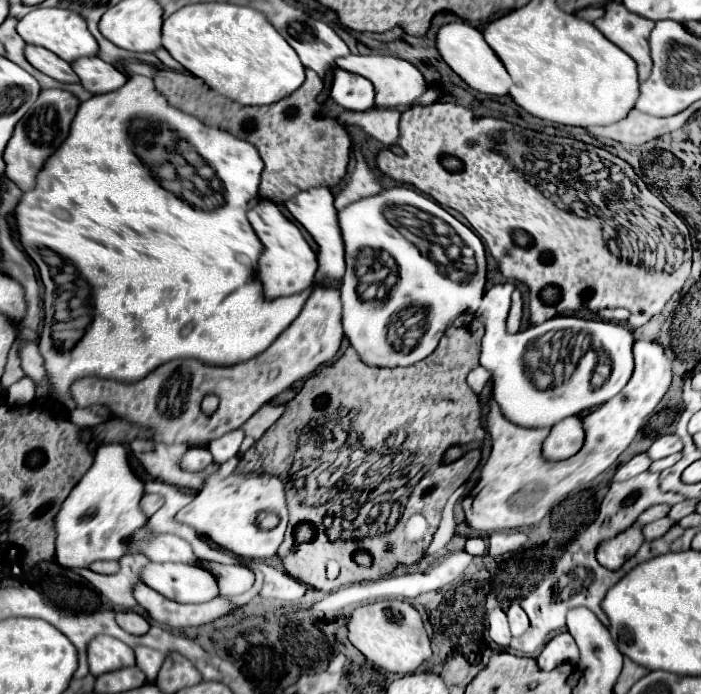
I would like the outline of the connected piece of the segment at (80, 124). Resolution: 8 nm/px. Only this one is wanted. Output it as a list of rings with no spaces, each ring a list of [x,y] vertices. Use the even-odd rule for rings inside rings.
[[[133,75],[121,89],[113,93],[93,95],[79,105],[79,111],[71,123],[69,137],[45,161],[45,167],[36,177],[33,191],[23,193],[15,209],[21,243],[25,243],[25,247],[51,247],[53,251],[69,259],[80,277],[92,286],[94,305],[91,325],[83,331],[77,331],[73,325],[63,325],[67,321],[55,319],[53,323],[49,323],[49,319],[45,319],[39,341],[53,389],[63,397],[69,411],[75,409],[75,403],[69,395],[69,385],[77,377],[93,375],[117,381],[139,381],[155,367],[167,363],[169,359],[181,357],[193,357],[207,365],[221,367],[247,361],[265,351],[277,339],[277,335],[281,335],[281,331],[285,331],[289,323],[293,323],[293,319],[301,313],[311,289],[323,285],[325,279],[337,281],[343,277],[345,253],[337,209],[333,205],[333,193],[329,187],[319,185],[297,195],[297,217],[305,217],[305,229],[313,235],[318,245],[315,281],[300,294],[277,299],[263,297],[261,283],[253,279],[257,257],[261,255],[261,243],[259,239],[255,239],[255,231],[247,221],[247,211],[259,201],[257,187],[259,175],[263,171],[263,167],[253,167],[253,159],[261,157],[251,143],[241,141],[227,131],[205,127],[197,117],[185,115],[183,111],[171,107],[167,99],[155,89],[153,79],[143,75]],[[149,117],[153,121],[167,123],[167,127],[175,127],[177,135],[181,135],[181,139],[187,139],[197,149],[197,153],[215,169],[223,187],[209,189],[209,195],[197,191],[197,203],[193,205],[189,203],[189,199],[177,199],[171,191],[165,191],[153,179],[149,168],[141,159],[137,159],[137,155],[133,155],[133,149],[129,145],[129,123],[133,119]],[[143,247],[151,247],[151,255],[143,251]]]

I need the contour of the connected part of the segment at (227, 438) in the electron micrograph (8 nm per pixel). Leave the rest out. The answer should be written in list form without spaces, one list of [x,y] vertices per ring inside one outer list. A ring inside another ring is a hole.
[[[237,429],[237,431],[231,431],[229,435],[223,435],[221,439],[215,439],[213,443],[209,443],[209,449],[211,449],[215,461],[223,463],[223,461],[239,455],[241,441],[243,441],[243,431]]]

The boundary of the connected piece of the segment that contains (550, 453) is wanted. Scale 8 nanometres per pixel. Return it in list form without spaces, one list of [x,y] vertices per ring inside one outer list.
[[[567,417],[553,425],[551,433],[543,441],[541,455],[547,461],[561,461],[567,459],[569,455],[575,455],[585,441],[585,431],[583,423],[579,417]]]

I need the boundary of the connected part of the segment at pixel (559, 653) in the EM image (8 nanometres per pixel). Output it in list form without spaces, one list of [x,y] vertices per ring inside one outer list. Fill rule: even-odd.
[[[568,632],[555,636],[537,657],[537,663],[543,671],[551,671],[563,663],[575,665],[577,661],[579,661],[579,649]]]

